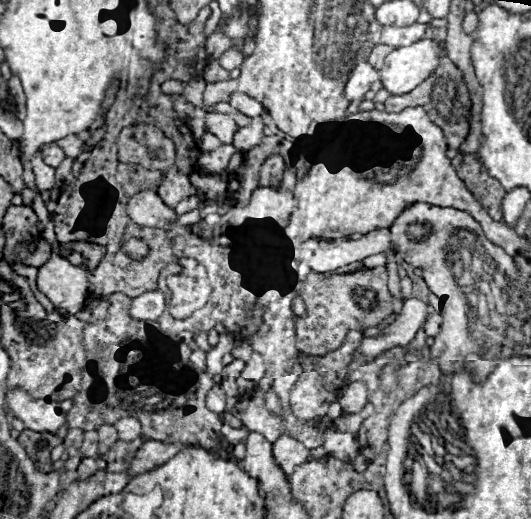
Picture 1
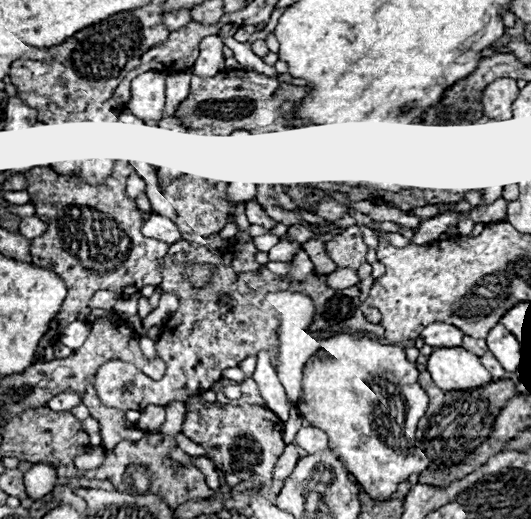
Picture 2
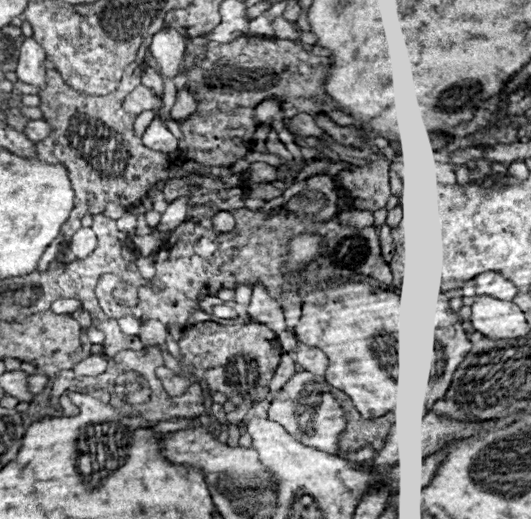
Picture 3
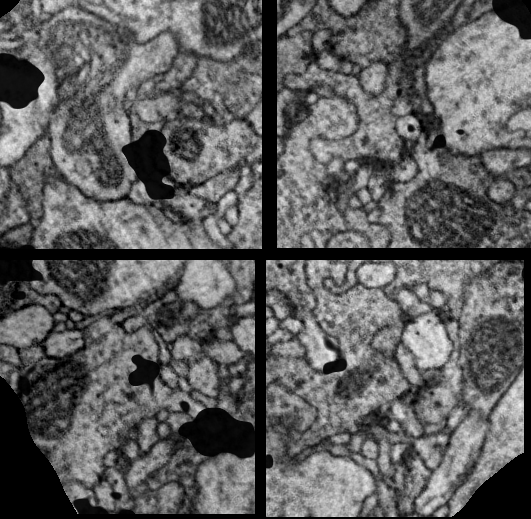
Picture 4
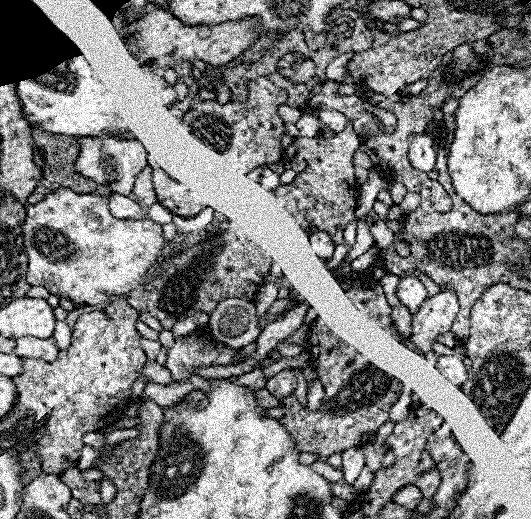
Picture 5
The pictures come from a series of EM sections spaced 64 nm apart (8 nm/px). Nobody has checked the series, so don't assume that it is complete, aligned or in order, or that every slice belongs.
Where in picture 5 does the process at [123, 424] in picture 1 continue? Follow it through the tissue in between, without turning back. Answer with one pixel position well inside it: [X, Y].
[526, 227]

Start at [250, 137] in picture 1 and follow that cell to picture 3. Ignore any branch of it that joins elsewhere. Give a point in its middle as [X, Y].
[359, 220]

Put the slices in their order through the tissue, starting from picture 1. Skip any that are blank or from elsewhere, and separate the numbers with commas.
1, 4, 2, 3, 5

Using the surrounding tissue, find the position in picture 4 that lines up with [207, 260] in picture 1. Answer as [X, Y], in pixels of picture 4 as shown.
[294, 278]

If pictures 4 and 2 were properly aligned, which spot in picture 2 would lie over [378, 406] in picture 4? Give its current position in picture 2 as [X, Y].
[227, 79]

